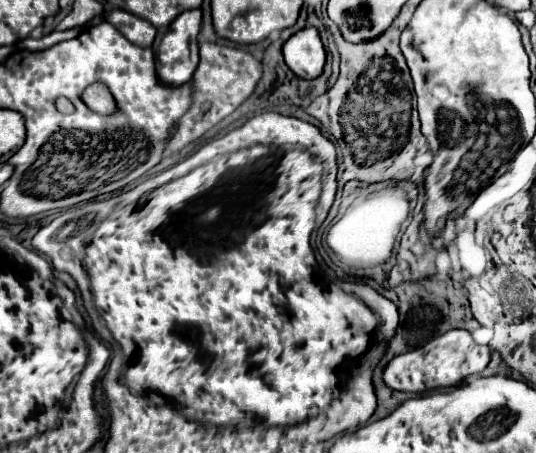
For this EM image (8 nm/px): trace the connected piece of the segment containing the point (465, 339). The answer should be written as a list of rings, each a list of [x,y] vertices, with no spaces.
[[[450,330],[422,348],[396,356],[384,370],[384,382],[394,390],[428,392],[434,388],[456,386],[462,378],[482,372],[490,362],[490,346],[474,342],[468,330]]]

